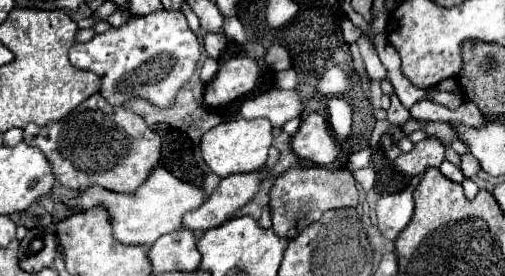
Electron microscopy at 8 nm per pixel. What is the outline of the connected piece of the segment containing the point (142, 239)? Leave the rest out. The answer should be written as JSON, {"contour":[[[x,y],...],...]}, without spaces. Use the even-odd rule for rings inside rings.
{"contour":[[[158,166],[152,170],[150,178],[132,194],[118,194],[110,190],[102,190],[100,186],[92,186],[92,190],[78,192],[74,196],[66,196],[64,202],[74,210],[94,208],[98,204],[106,206],[112,216],[114,238],[122,244],[148,244],[152,246],[162,234],[174,232],[182,228],[182,218],[186,212],[196,210],[204,202],[206,194],[202,186],[194,186],[190,182],[182,182],[174,178],[166,168]]]}

